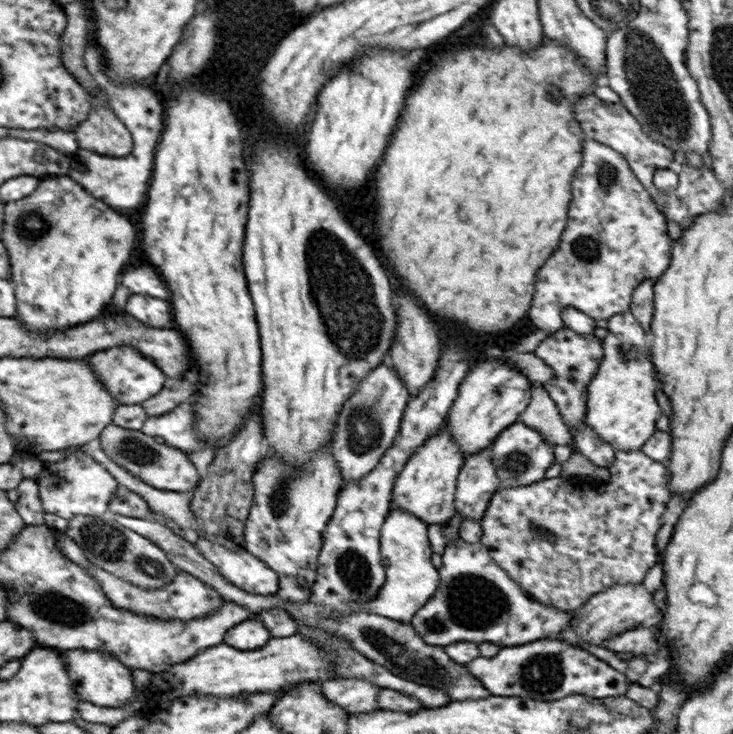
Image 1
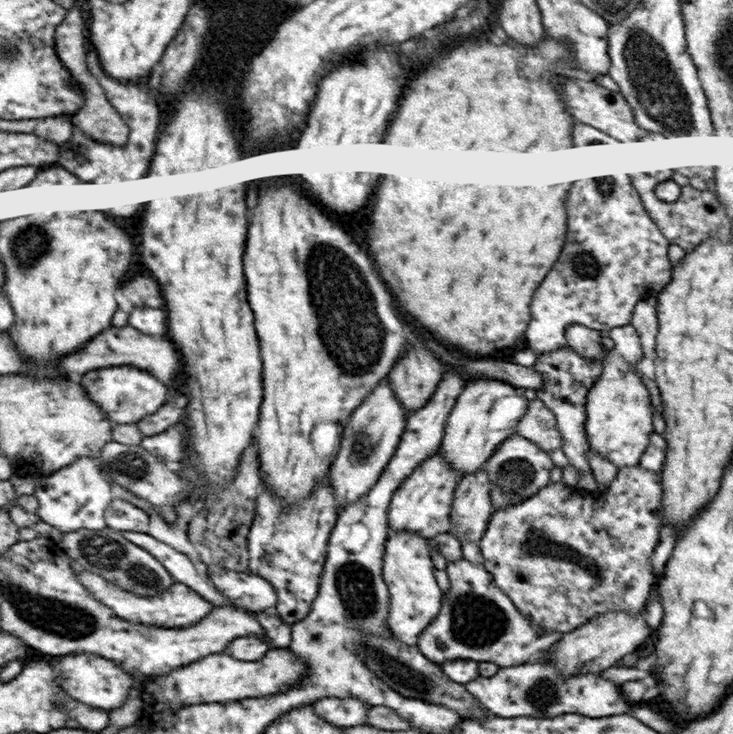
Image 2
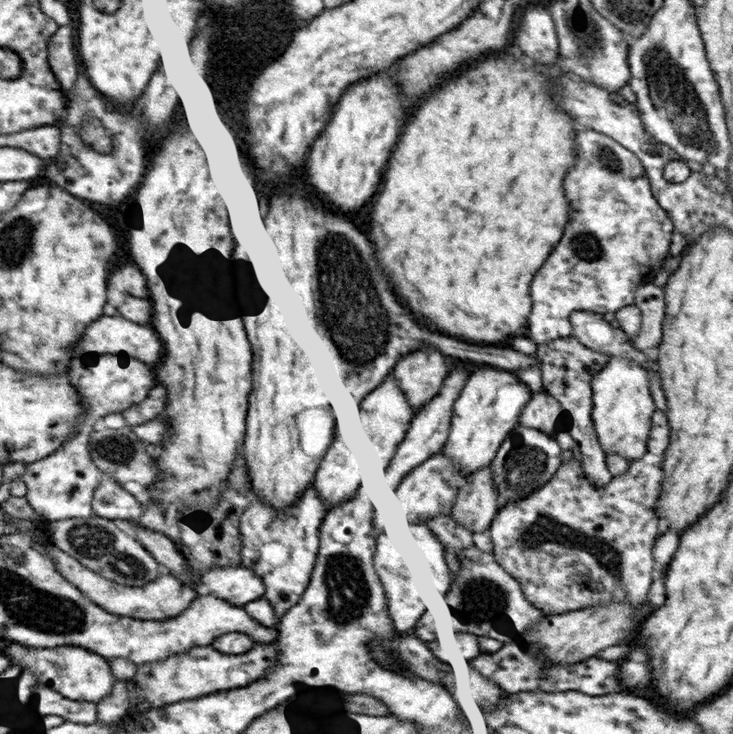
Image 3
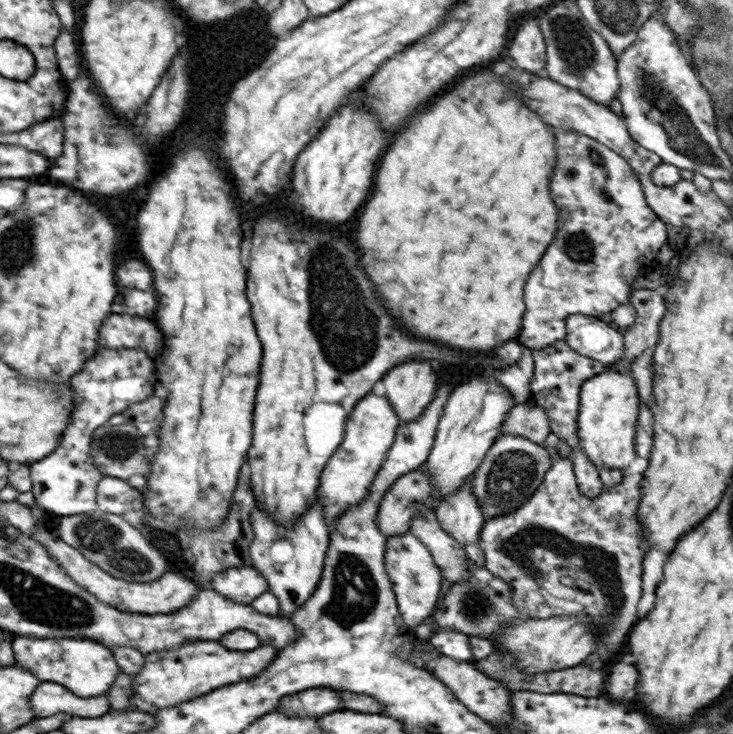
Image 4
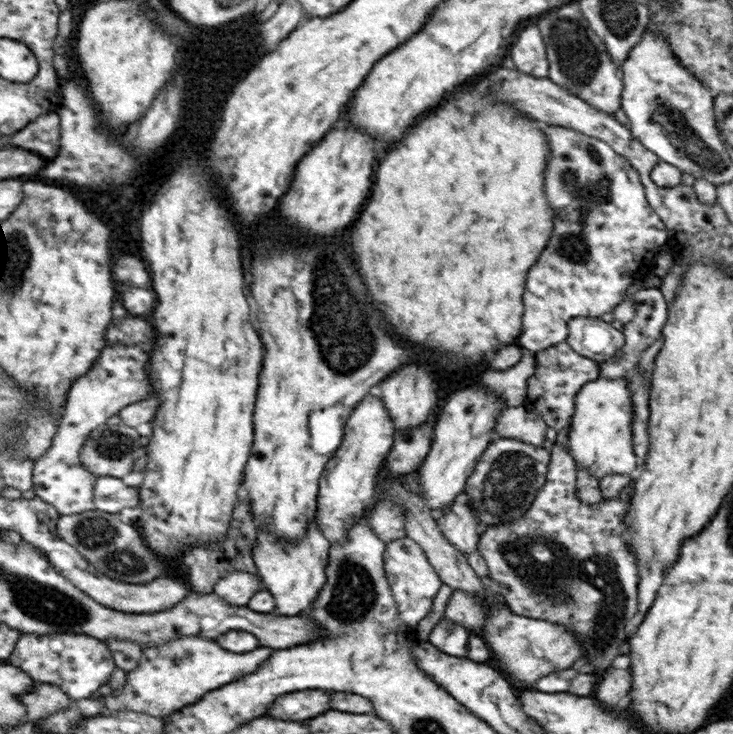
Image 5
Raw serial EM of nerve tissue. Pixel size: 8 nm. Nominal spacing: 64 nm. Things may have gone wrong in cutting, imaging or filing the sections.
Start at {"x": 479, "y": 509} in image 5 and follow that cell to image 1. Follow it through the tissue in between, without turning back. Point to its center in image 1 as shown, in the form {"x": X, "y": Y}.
{"x": 522, "y": 457}

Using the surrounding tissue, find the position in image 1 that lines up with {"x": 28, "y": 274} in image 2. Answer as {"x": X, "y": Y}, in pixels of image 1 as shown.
{"x": 27, "y": 259}

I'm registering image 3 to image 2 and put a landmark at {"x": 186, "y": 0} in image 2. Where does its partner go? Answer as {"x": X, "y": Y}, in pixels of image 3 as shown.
{"x": 200, "y": 6}

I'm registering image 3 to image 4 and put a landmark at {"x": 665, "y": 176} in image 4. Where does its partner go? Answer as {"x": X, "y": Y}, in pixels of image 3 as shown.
{"x": 675, "y": 172}

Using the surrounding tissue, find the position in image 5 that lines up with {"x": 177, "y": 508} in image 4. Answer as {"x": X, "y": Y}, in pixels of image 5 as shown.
{"x": 177, "y": 508}

